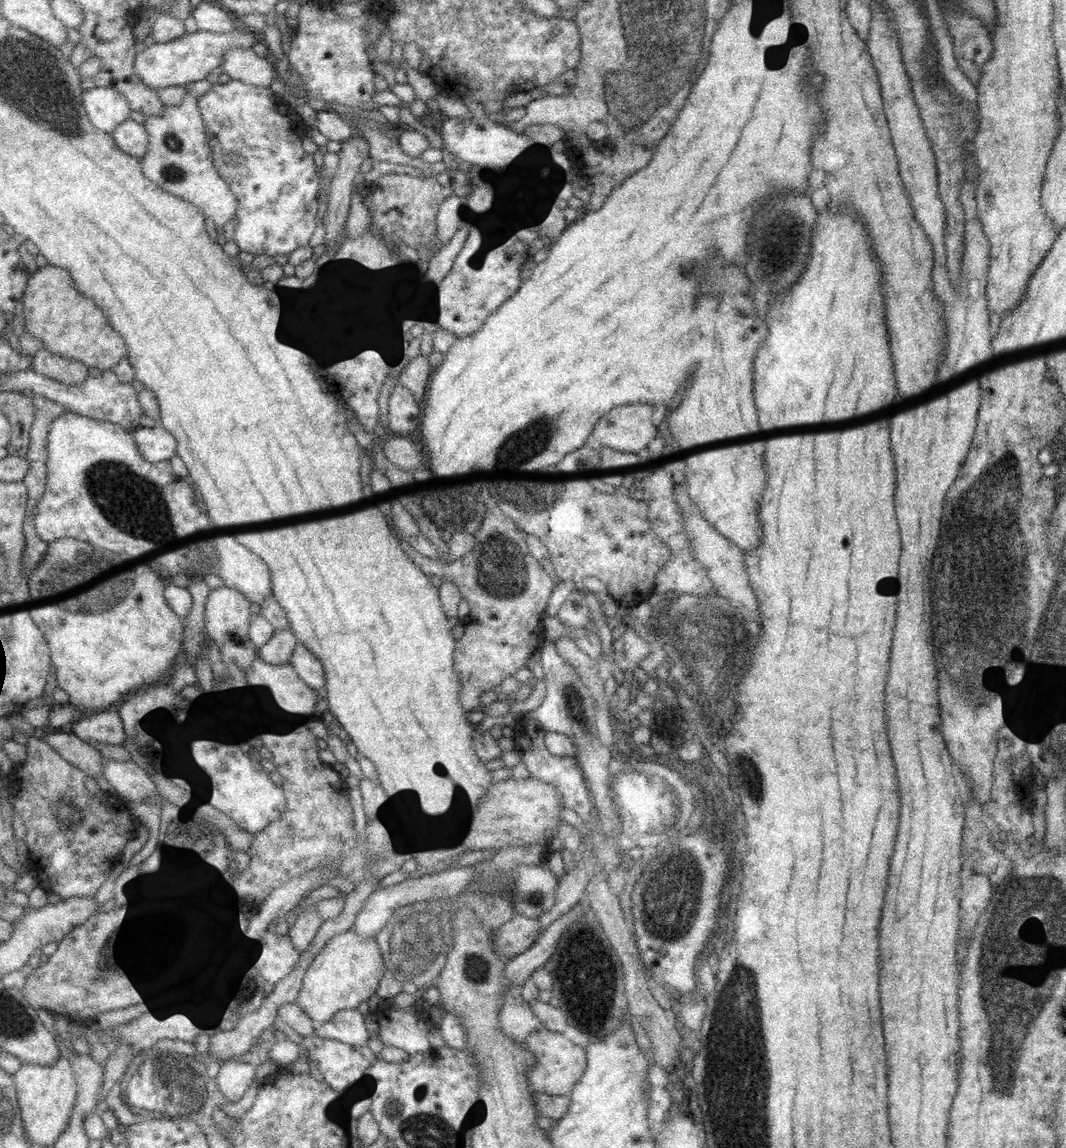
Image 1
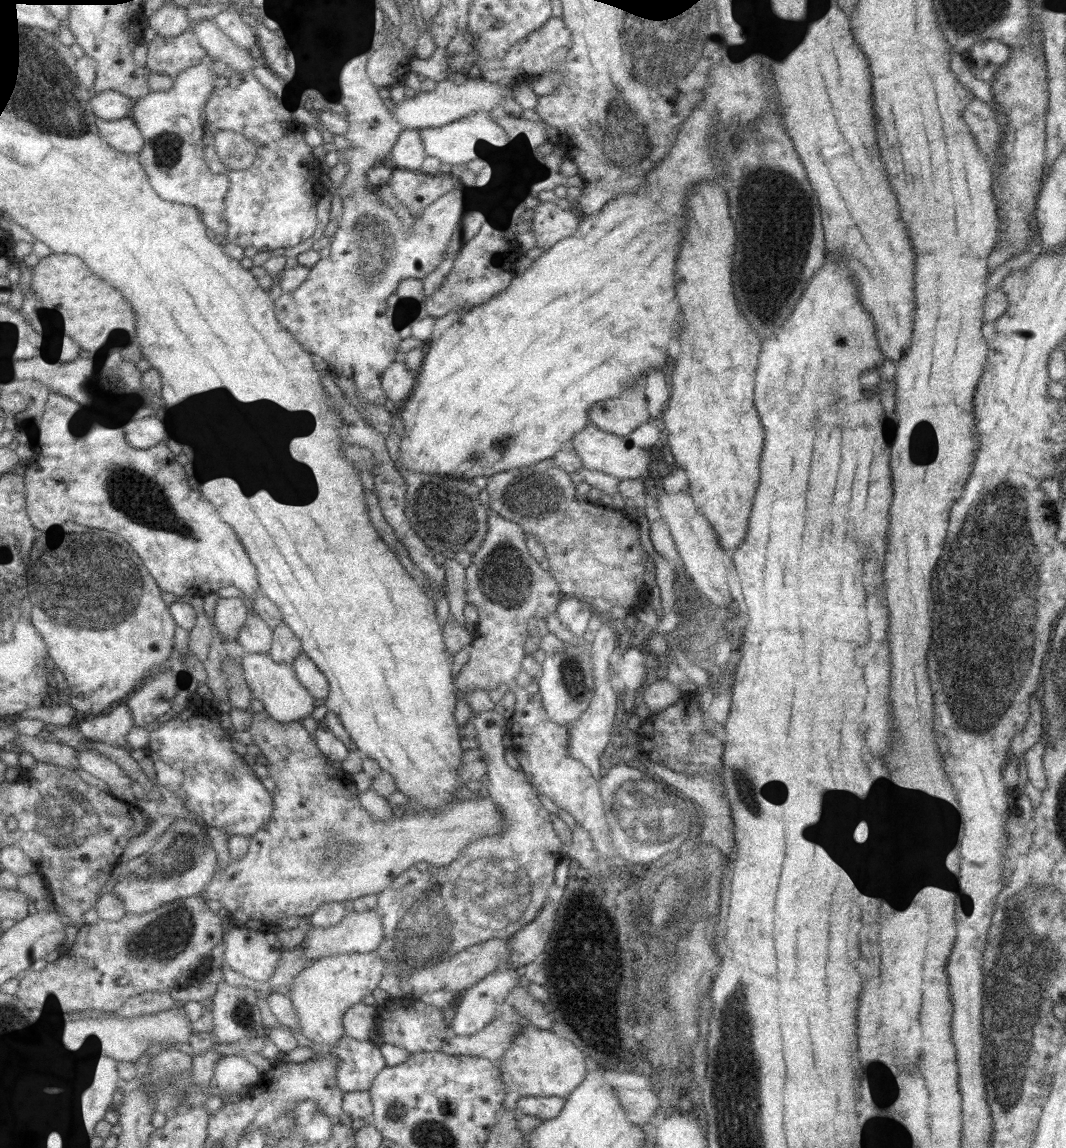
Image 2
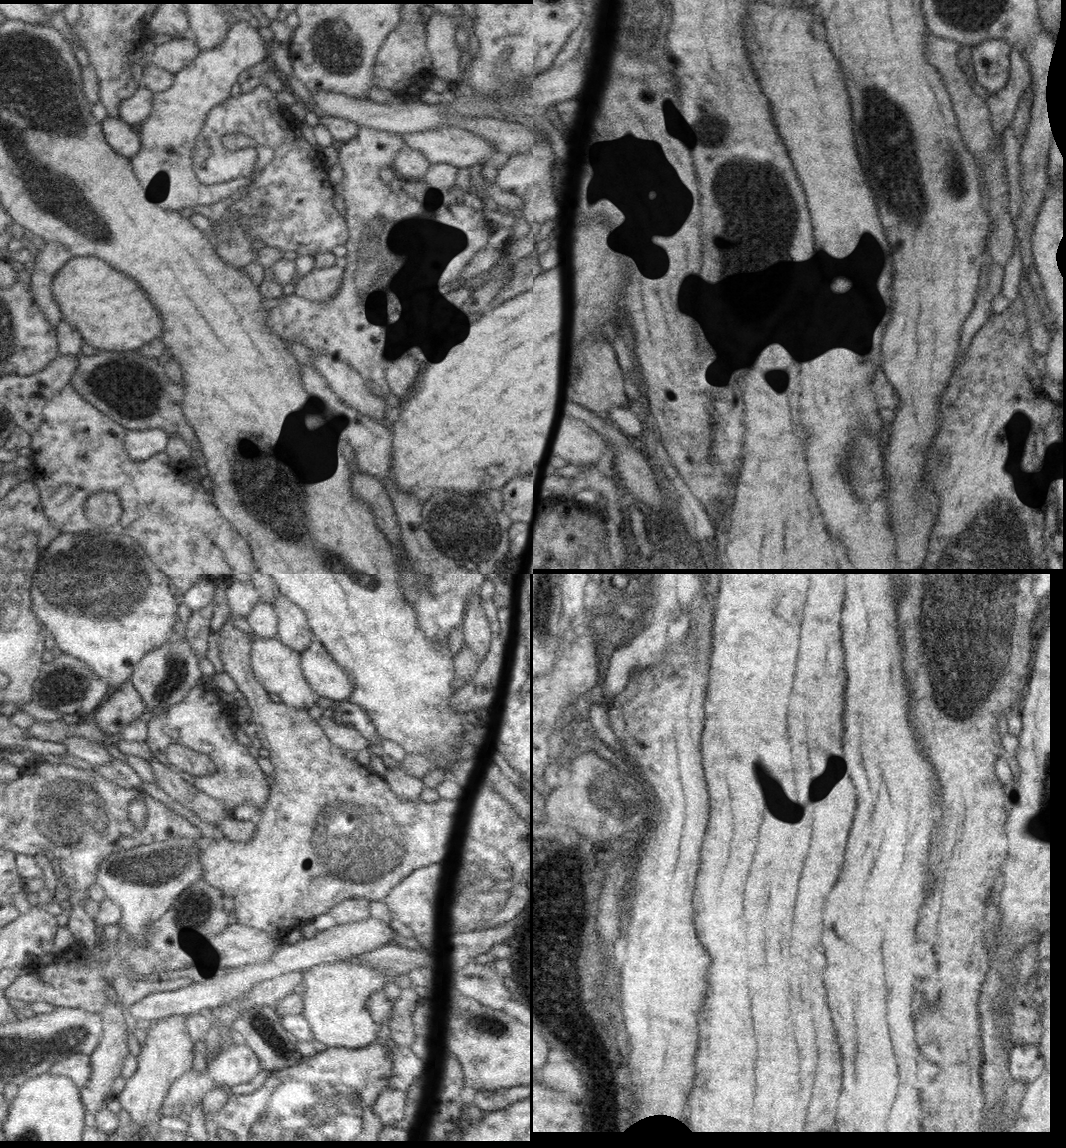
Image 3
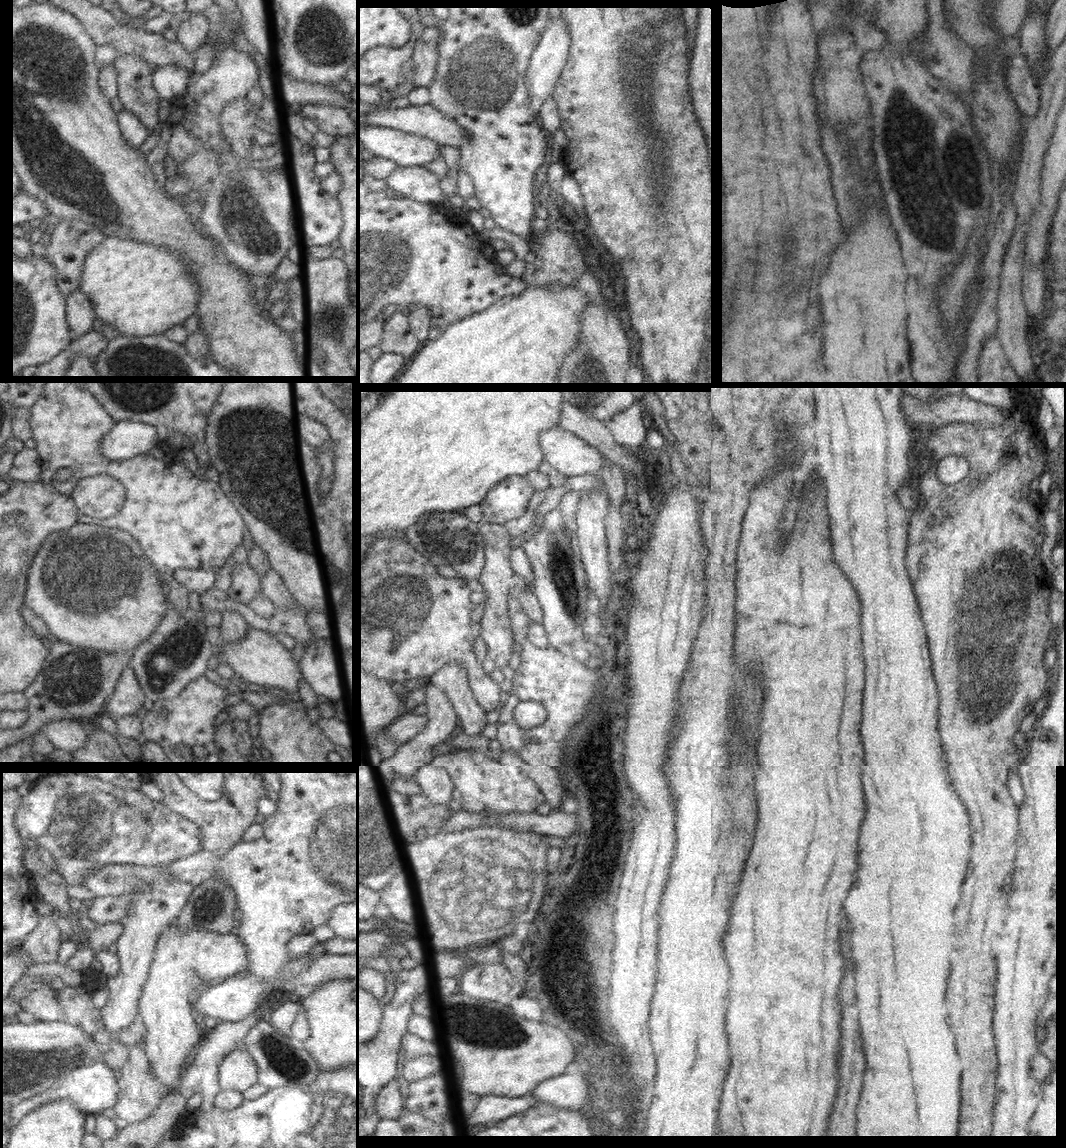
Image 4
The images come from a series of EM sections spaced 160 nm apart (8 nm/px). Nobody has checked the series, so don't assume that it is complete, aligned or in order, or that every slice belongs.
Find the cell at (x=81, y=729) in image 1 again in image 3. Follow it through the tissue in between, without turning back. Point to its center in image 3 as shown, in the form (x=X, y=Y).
(x=125, y=707)

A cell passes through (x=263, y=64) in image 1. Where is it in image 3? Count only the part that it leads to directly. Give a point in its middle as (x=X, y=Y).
(x=208, y=21)

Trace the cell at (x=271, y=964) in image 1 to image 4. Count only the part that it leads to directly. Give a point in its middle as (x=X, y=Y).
(x=184, y=959)

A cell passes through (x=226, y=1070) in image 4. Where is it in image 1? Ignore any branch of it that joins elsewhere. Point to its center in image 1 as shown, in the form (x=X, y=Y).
(x=234, y=1078)

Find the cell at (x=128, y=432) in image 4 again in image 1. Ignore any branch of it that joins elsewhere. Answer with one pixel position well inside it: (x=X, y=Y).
(x=156, y=444)

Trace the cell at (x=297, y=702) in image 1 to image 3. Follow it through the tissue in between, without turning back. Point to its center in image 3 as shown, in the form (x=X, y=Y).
(x=277, y=668)

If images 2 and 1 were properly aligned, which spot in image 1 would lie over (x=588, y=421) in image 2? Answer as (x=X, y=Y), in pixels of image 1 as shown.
(x=591, y=434)

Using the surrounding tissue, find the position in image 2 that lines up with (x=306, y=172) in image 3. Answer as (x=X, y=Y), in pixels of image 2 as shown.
(x=298, y=167)

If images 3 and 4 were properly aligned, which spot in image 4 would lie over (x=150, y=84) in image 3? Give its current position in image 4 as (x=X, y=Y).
(x=170, y=71)

